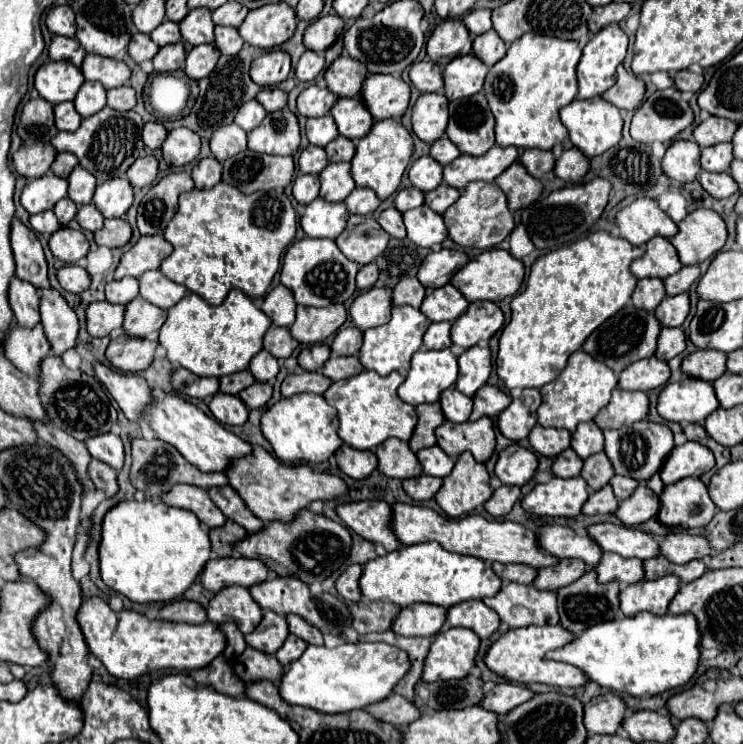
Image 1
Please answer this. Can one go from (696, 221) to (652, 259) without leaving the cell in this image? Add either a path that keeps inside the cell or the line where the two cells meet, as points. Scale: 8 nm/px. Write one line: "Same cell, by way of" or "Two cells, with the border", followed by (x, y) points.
Two cells, with the border (670, 239), (671, 244), (673, 244), (673, 246), (677, 249), (679, 260), (681, 261), (682, 265)

